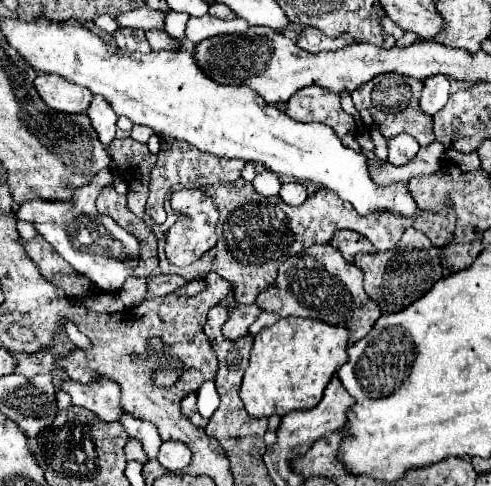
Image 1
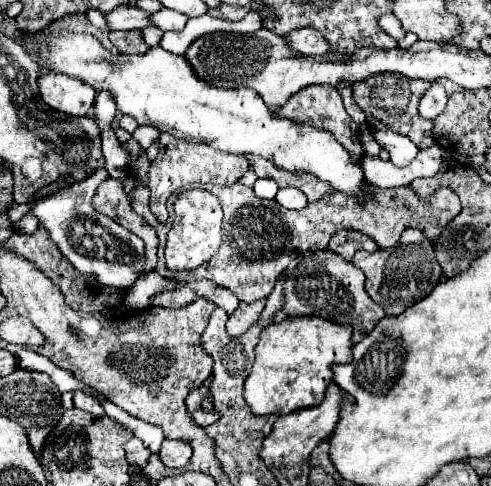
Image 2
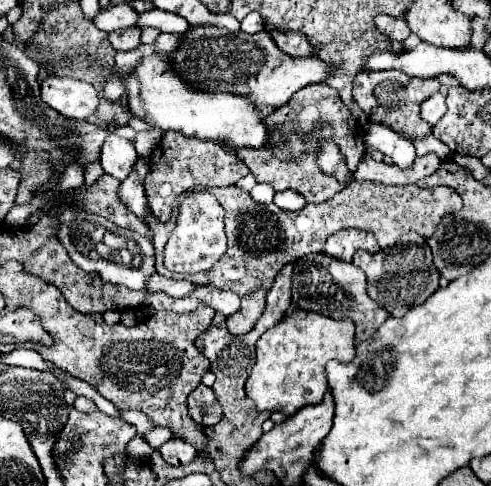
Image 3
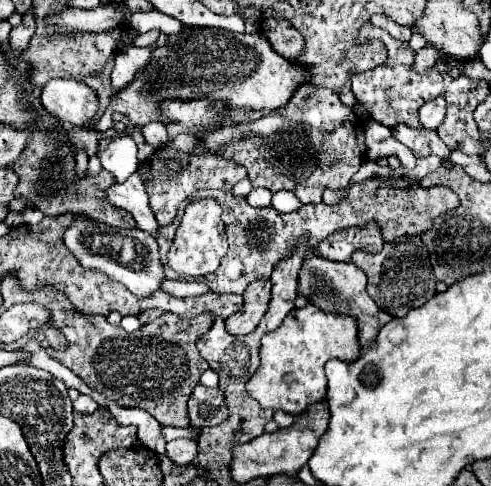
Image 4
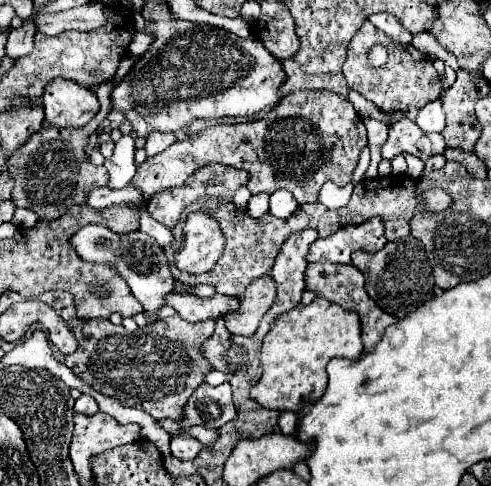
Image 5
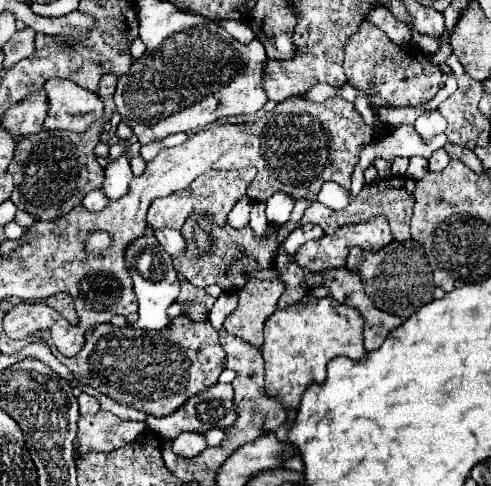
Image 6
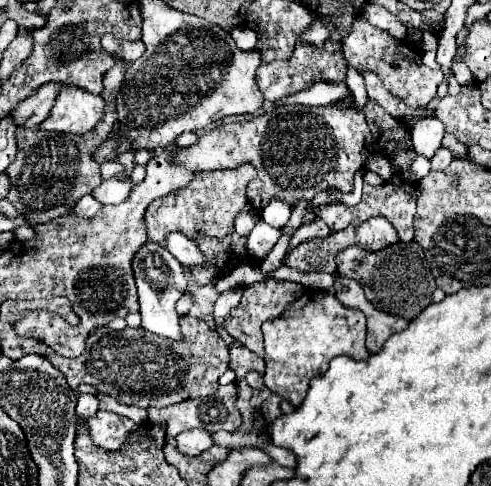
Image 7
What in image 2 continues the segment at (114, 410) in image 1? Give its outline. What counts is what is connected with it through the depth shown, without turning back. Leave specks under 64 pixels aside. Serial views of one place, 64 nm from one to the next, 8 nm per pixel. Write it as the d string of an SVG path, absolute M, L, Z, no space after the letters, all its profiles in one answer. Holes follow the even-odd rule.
M74 392L74 406L80 410L90 412L92 416L104 416L104 410L100 406L100 402L94 396L82 394L82 392Z

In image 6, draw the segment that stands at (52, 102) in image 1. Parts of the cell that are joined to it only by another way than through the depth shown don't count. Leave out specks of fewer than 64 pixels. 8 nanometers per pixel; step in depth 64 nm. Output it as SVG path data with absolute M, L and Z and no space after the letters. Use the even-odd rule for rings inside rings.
M52 78L44 84L50 98L46 130L72 130L86 132L102 114L104 104L98 94L92 94L70 80Z

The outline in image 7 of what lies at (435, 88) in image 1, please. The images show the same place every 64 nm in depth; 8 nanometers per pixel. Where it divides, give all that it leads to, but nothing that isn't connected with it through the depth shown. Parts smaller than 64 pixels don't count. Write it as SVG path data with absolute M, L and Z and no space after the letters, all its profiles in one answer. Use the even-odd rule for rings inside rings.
M436 116L424 118L412 126L412 146L420 156L428 160L442 146L442 136L444 136L444 124Z

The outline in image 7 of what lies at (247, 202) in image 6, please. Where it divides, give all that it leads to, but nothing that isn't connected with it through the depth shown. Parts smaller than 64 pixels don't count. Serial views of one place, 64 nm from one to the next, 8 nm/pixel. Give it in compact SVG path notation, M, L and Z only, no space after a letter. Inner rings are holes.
M246 206L244 212L240 212L238 216L240 216L240 218L236 218L236 226L234 226L234 230L236 230L238 234L242 234L242 238L246 238L246 236L252 232L252 228L256 226L256 222L258 222L256 212L252 212L252 208Z

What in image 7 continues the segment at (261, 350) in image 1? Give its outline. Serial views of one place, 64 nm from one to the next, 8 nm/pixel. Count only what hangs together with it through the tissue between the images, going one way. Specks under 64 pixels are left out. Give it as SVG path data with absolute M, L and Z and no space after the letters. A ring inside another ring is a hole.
M310 290L306 296L300 298L300 302L296 300L288 312L284 312L282 316L278 316L274 320L268 320L262 326L262 332L264 332L264 350L266 350L266 372L264 372L266 388L272 394L290 400L294 406L300 406L304 402L304 396L308 394L308 388L310 388L310 380L314 376L326 372L332 358L344 354L354 360L366 360L370 356L370 352L364 344L364 340L366 340L364 314L360 310L346 308L344 304L340 304L336 300L336 296L326 294L324 290Z

